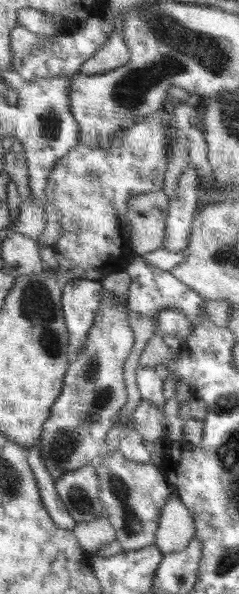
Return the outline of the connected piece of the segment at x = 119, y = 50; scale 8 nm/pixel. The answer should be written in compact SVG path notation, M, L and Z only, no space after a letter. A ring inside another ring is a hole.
M118 28L111 33L109 40L98 49L97 53L81 65L78 73L87 76L97 76L98 74L122 67L128 62L129 49Z

